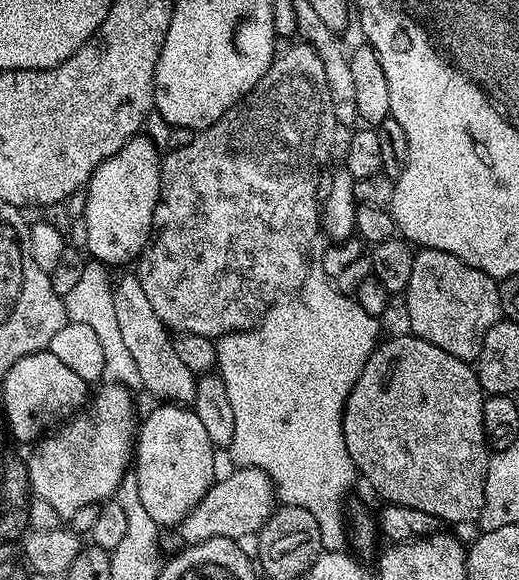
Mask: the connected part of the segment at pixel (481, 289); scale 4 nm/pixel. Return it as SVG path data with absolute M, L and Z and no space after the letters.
M419 248L416 251L413 275L409 278L409 286L405 293L405 303L409 310L411 332L414 335L433 342L433 346L441 346L441 350L468 362L478 360L481 354L481 342L489 326L493 326L501 318L498 283L485 275L480 268L469 266L461 258L436 248Z

